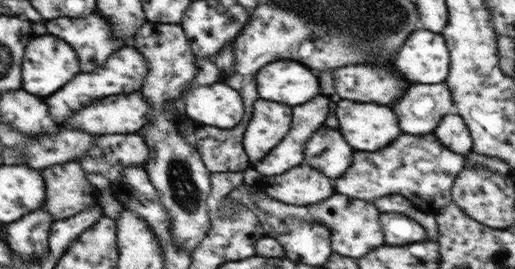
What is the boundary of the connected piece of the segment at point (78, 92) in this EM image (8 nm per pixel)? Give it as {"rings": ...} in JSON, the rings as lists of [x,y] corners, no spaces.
{"rings":[[[128,45],[121,48],[119,52],[113,54],[103,66],[99,66],[96,71],[81,73],[67,84],[67,88],[63,86],[59,92],[51,94],[47,98],[47,106],[51,108],[51,116],[55,122],[63,122],[67,118],[71,118],[75,112],[79,112],[81,108],[93,104],[105,96],[113,96],[113,94],[131,93],[139,90],[143,86],[143,81],[147,76],[147,62],[144,57],[134,50],[134,47]]]}

